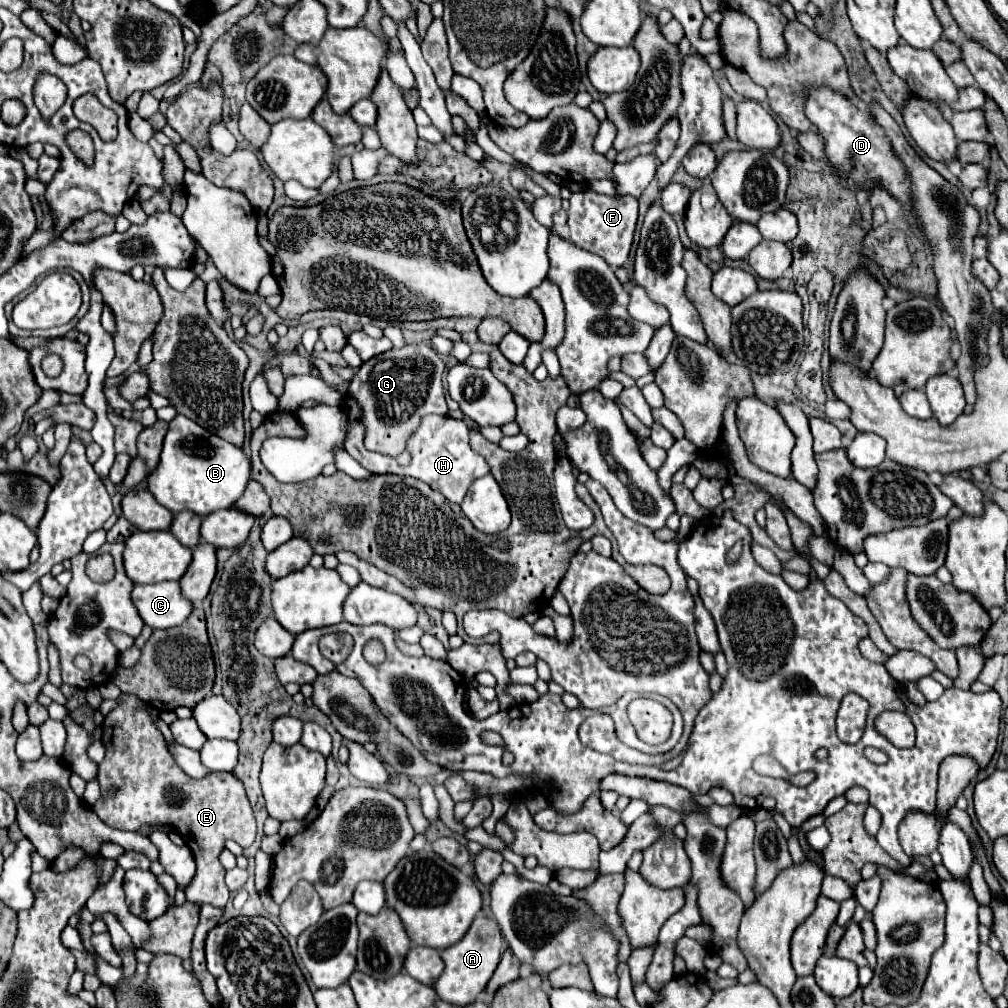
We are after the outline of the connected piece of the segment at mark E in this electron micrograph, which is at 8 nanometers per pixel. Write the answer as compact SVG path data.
M121 694L119 706L105 716L101 740L105 746L105 758L99 764L97 780L101 786L101 800L95 804L95 814L107 826L119 828L119 830L139 830L141 826L147 826L147 824L173 826L171 830L173 832L177 830L177 834L191 848L195 862L197 862L197 874L185 890L187 900L223 908L229 900L229 890L223 882L225 868L219 862L219 854L225 848L225 840L235 840L241 846L251 846L255 842L255 816L253 816L251 804L247 800L247 794L243 790L243 784L235 778L233 772L213 772L199 780L187 776L175 764L173 756L167 752L163 734L151 722L151 718L145 710L145 704L139 698L133 698L129 694Z

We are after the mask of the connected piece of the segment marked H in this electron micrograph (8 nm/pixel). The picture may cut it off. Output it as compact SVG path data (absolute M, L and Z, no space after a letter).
M345 396L343 400L343 410L349 414L349 438L345 440L345 450L363 466L367 468L371 474L399 474L399 476L413 476L419 478L423 482L427 482L429 486L433 486L433 490L439 490L449 502L461 504L469 486L485 476L489 472L489 466L485 462L485 458L481 458L479 454L475 454L469 446L469 428L463 420L455 420L451 416L425 416L419 430L413 434L413 438L409 438L407 448L403 454L409 456L409 460L405 464L399 462L399 456L387 456L387 454L379 454L379 452L369 452L363 446L363 426L361 426L361 418L359 418L359 410L357 404L353 404L351 398Z

